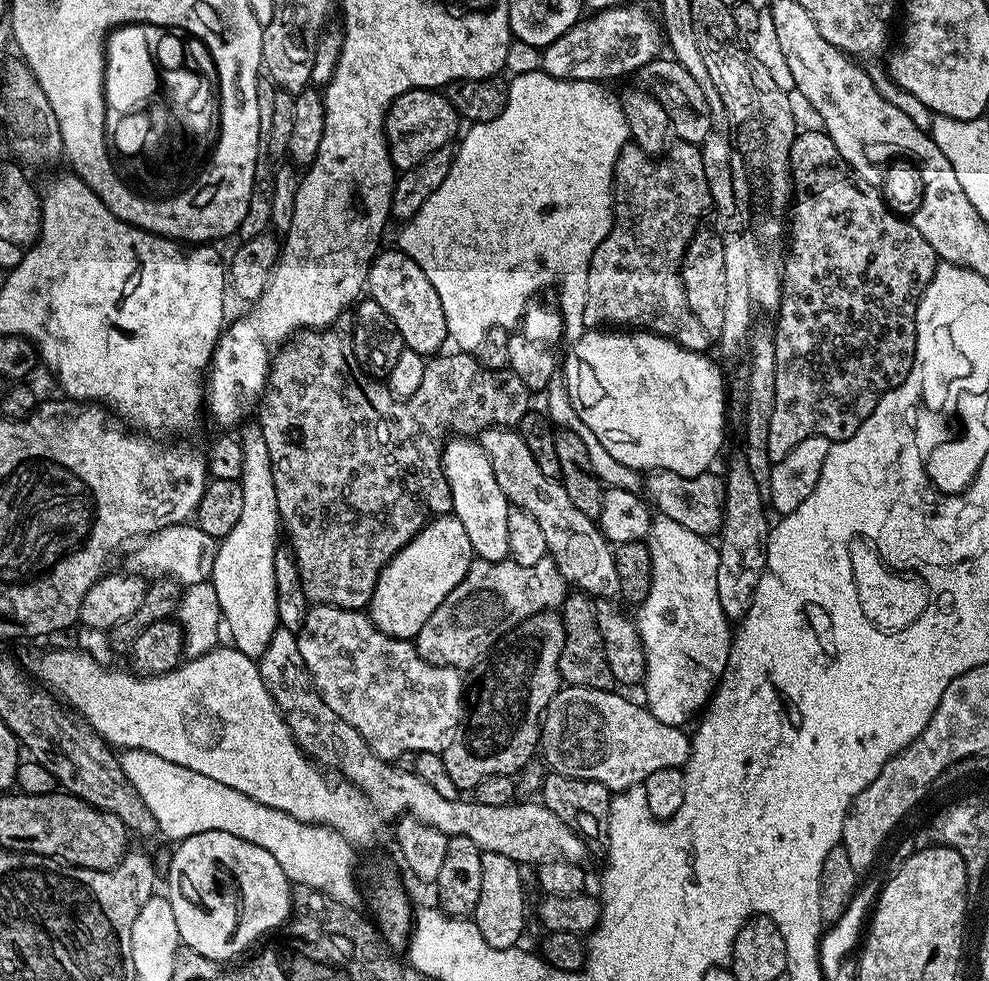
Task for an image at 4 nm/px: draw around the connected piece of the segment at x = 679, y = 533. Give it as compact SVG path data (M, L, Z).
M661 515L653 519L646 543L652 559L650 594L646 594L646 598L638 606L637 612L640 613L635 613L634 616L646 654L643 699L648 711L654 714L654 718L658 718L658 722L679 728L687 725L687 720L692 715L695 717L711 701L717 684L728 669L728 655L732 649L734 632L733 629L728 629L728 615L722 610L722 602L718 600L717 545L711 539L694 534L694 530L686 530L686 526L674 522L674 518Z

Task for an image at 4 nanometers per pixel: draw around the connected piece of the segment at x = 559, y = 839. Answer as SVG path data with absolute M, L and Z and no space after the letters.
M284 627L277 628L274 638L270 638L270 646L266 646L258 663L266 690L288 723L297 746L317 765L329 764L334 771L341 772L344 775L341 777L362 790L362 794L366 794L377 812L385 817L399 818L405 814L413 816L416 820L442 830L448 837L470 838L470 842L474 842L474 846L478 846L481 852L506 854L506 858L521 866L539 866L549 858L580 864L583 856L589 855L590 849L584 839L570 826L566 826L566 822L562 822L562 818L558 818L558 814L554 814L543 802L482 806L472 798L442 798L442 794L438 794L438 790L431 786L426 786L422 778L378 758L378 754L374 754L370 746L366 746L362 734L358 734L354 726L342 722L342 718L338 718L338 714L334 714L334 710L326 706L326 702L316 691L310 670L302 662L302 650L298 650L295 632Z

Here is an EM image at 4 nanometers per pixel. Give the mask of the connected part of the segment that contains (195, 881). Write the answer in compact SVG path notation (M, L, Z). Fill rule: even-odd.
M213 828L206 830L206 834L194 834L180 840L177 845L172 852L172 861L168 864L166 895L174 910L174 922L178 922L178 934L183 947L211 960L232 962L243 957L255 940L263 941L269 934L287 925L288 917L292 915L294 885L284 868L278 866L278 858L271 856L270 850L262 850L262 846L246 842L246 838Z

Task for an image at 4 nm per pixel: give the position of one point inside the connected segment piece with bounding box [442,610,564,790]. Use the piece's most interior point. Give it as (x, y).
(505, 699)

